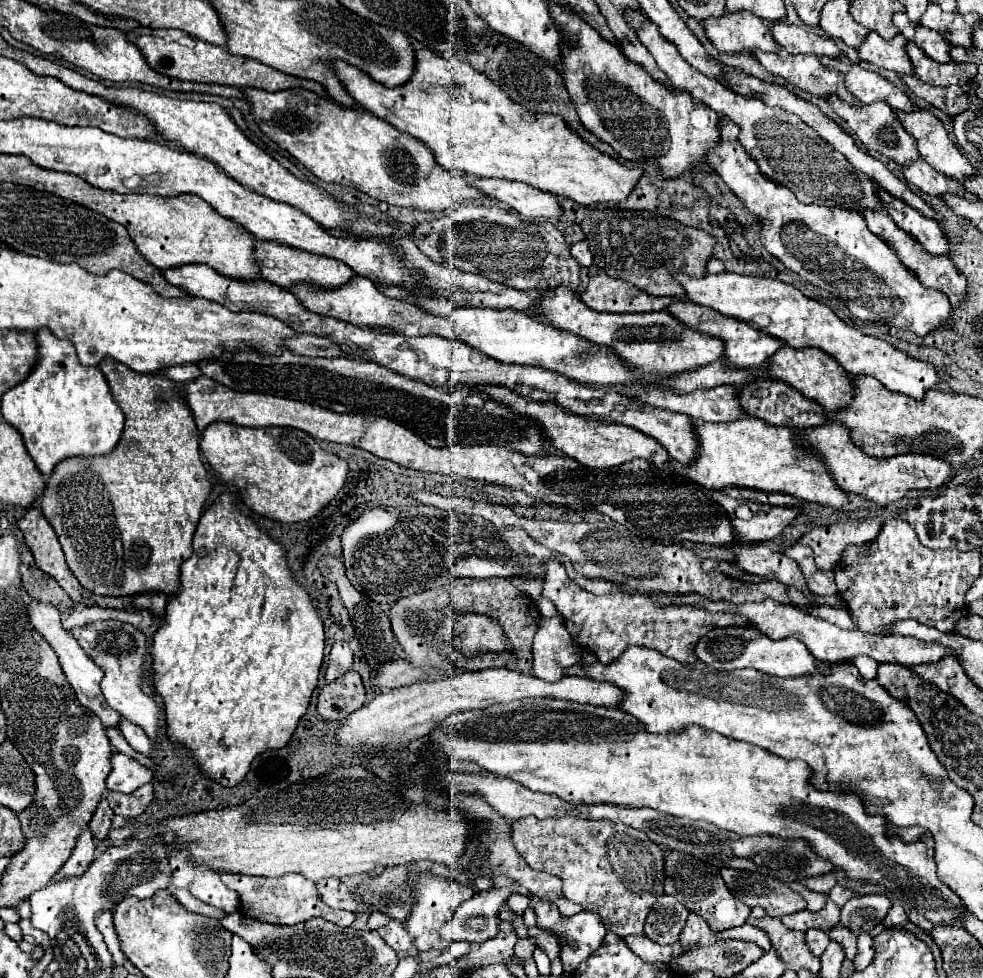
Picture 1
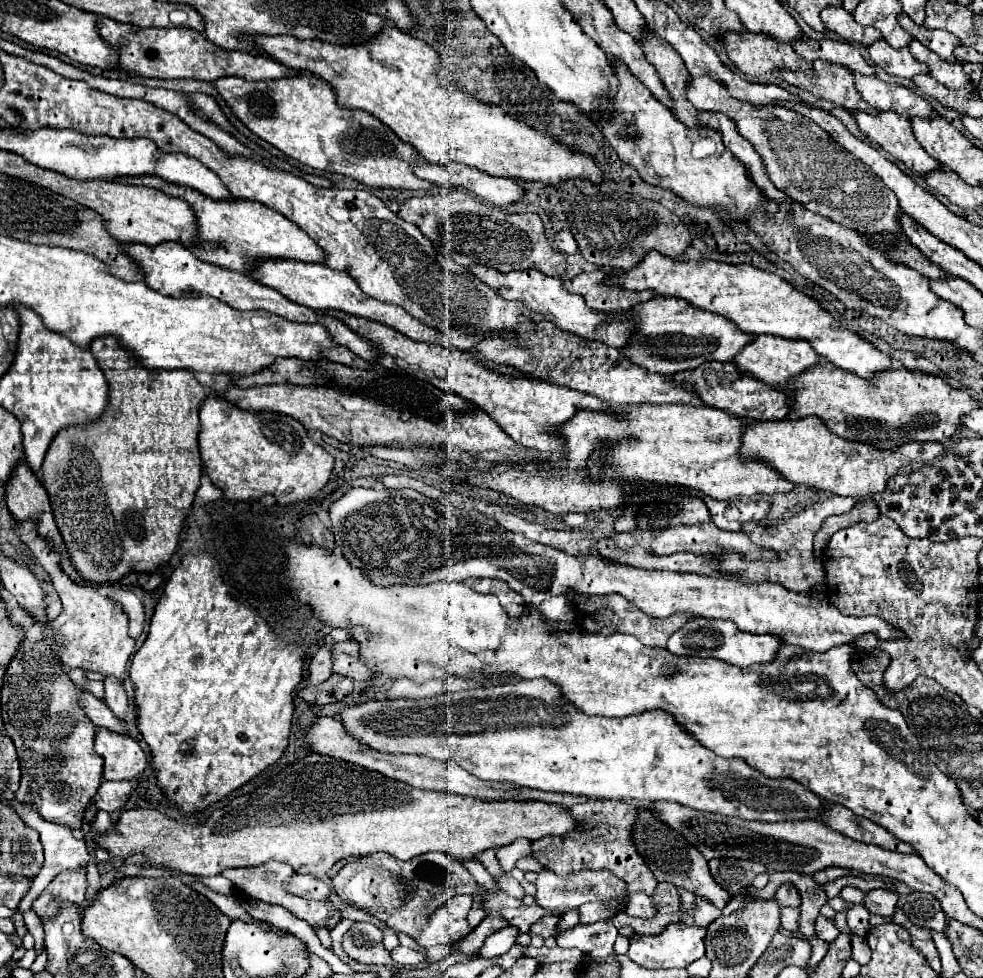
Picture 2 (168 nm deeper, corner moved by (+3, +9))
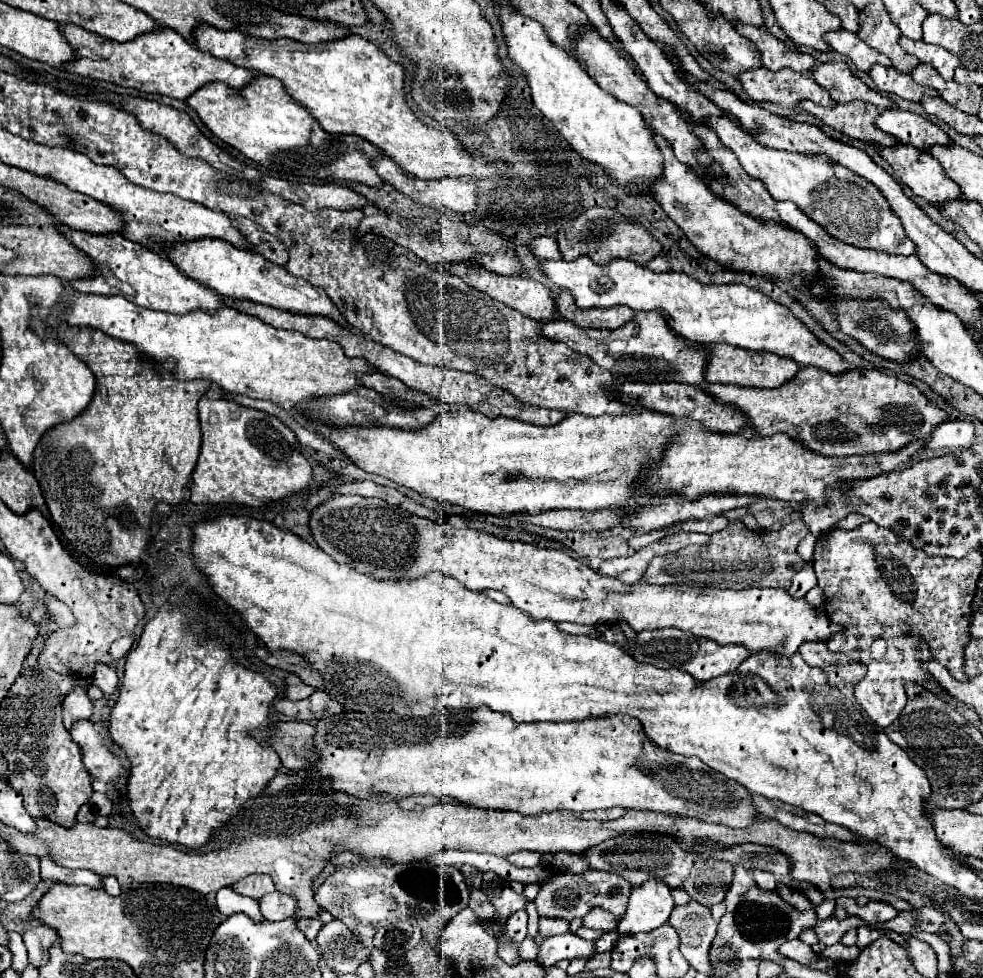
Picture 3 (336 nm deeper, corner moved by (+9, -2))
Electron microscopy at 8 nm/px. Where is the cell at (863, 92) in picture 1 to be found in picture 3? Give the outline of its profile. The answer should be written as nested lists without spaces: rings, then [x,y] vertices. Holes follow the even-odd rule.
[[[887,109],[881,113],[881,117],[877,117],[875,123],[881,131],[893,135],[901,143],[913,145],[923,151],[929,151],[933,145],[953,145],[953,141],[941,127],[917,113]]]

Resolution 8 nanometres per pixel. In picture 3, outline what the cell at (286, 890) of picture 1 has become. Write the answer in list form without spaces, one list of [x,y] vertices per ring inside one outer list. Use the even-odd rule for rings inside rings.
[[[249,875],[249,877],[245,877],[243,881],[235,883],[233,889],[235,889],[239,895],[251,897],[251,899],[261,899],[265,893],[275,891],[273,881],[271,881],[269,875]]]

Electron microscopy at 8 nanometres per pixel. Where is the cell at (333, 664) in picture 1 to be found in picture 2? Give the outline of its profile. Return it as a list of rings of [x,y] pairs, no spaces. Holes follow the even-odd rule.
[[[321,646],[309,664],[309,684],[321,684],[333,674],[333,656],[327,646]]]

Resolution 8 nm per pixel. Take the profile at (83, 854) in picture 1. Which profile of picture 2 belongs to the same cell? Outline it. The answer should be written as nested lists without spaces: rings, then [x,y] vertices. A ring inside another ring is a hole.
[[[77,868],[77,872],[61,872],[33,900],[33,910],[43,920],[47,916],[53,916],[53,912],[57,912],[59,904],[65,902],[65,900],[69,900],[69,902],[73,902],[77,906],[83,906],[85,888],[87,888],[85,868]]]

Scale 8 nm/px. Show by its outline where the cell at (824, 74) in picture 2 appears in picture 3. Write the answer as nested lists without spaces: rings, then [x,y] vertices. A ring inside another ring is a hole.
[[[803,101],[803,103],[799,103],[799,109],[821,119],[827,127],[841,131],[849,139],[865,141],[875,147],[893,147],[899,143],[895,137],[891,137],[891,135],[883,133],[879,127],[875,127],[875,119],[881,113],[871,103],[851,101],[851,103],[839,103],[835,107],[819,107],[811,101]]]

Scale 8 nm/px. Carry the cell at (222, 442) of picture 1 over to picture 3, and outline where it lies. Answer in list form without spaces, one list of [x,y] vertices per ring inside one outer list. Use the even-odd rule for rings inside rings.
[[[203,395],[199,399],[199,421],[203,443],[189,487],[193,503],[237,503],[249,507],[263,507],[291,493],[299,493],[311,483],[311,465],[299,453],[293,431],[285,427],[277,417],[271,417],[257,409],[243,407],[229,399],[211,399]]]

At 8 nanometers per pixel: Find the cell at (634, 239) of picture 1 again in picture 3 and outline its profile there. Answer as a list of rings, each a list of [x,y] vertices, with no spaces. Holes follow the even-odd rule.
[[[603,207],[585,209],[579,217],[563,223],[557,233],[557,243],[563,259],[573,261],[581,255],[589,255],[595,263],[607,265],[611,259],[629,259],[639,265],[647,265],[661,253],[661,245],[635,221],[625,219],[621,213]]]

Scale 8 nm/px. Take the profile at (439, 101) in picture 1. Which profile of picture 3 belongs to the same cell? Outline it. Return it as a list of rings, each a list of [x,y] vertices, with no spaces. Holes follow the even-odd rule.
[[[201,23],[195,29],[193,43],[197,49],[209,51],[233,65],[277,77],[287,95],[303,105],[327,133],[363,137],[419,179],[441,179],[445,175],[481,179],[507,171],[505,163],[491,163],[485,157],[471,155],[461,149],[453,135],[443,135],[415,119],[405,103],[403,67],[393,63],[379,47],[359,35],[347,35],[347,39],[335,39],[335,43],[319,43],[311,47],[285,37],[275,41],[257,39],[243,35],[241,31],[219,31]]]

